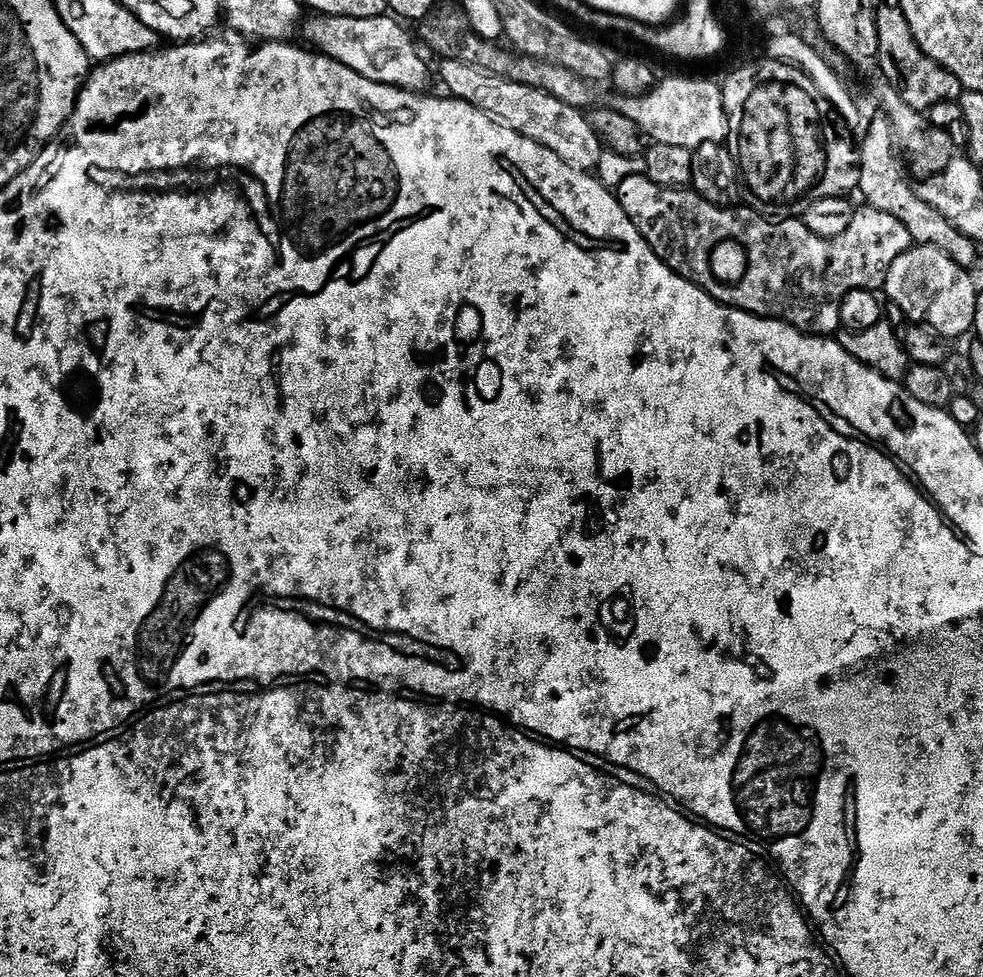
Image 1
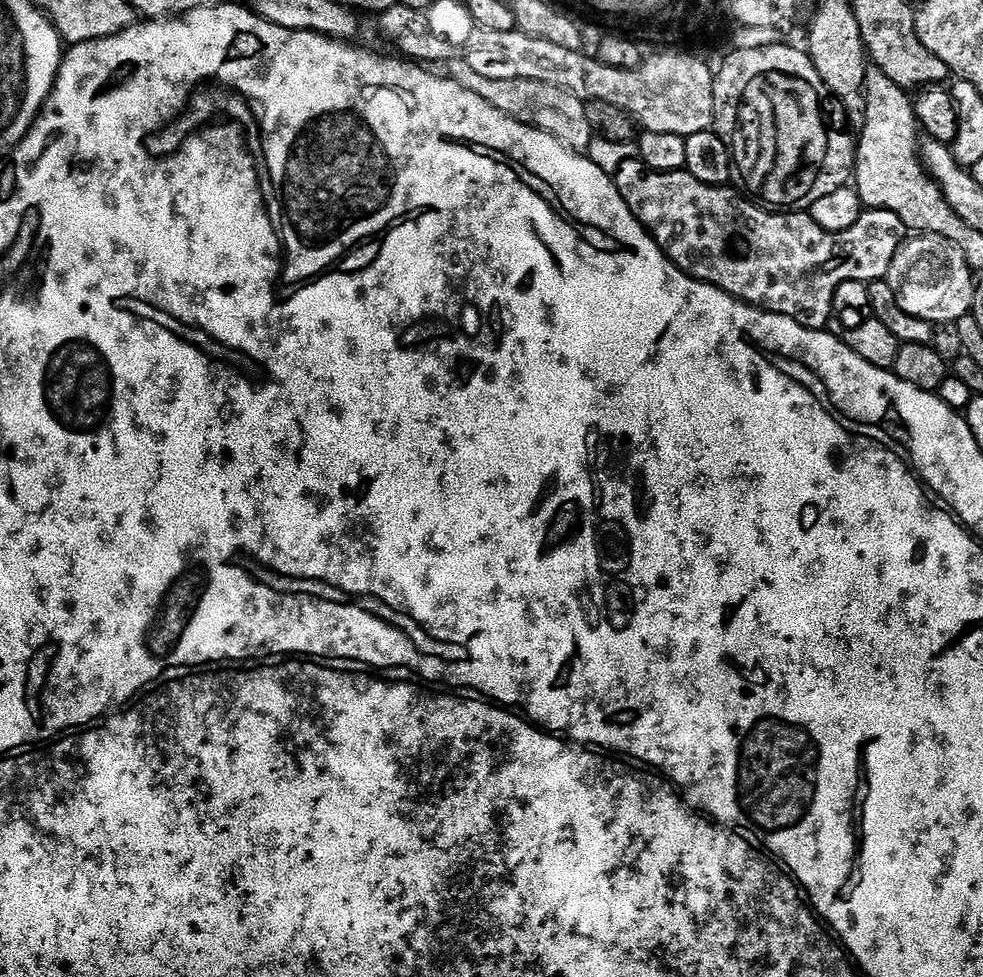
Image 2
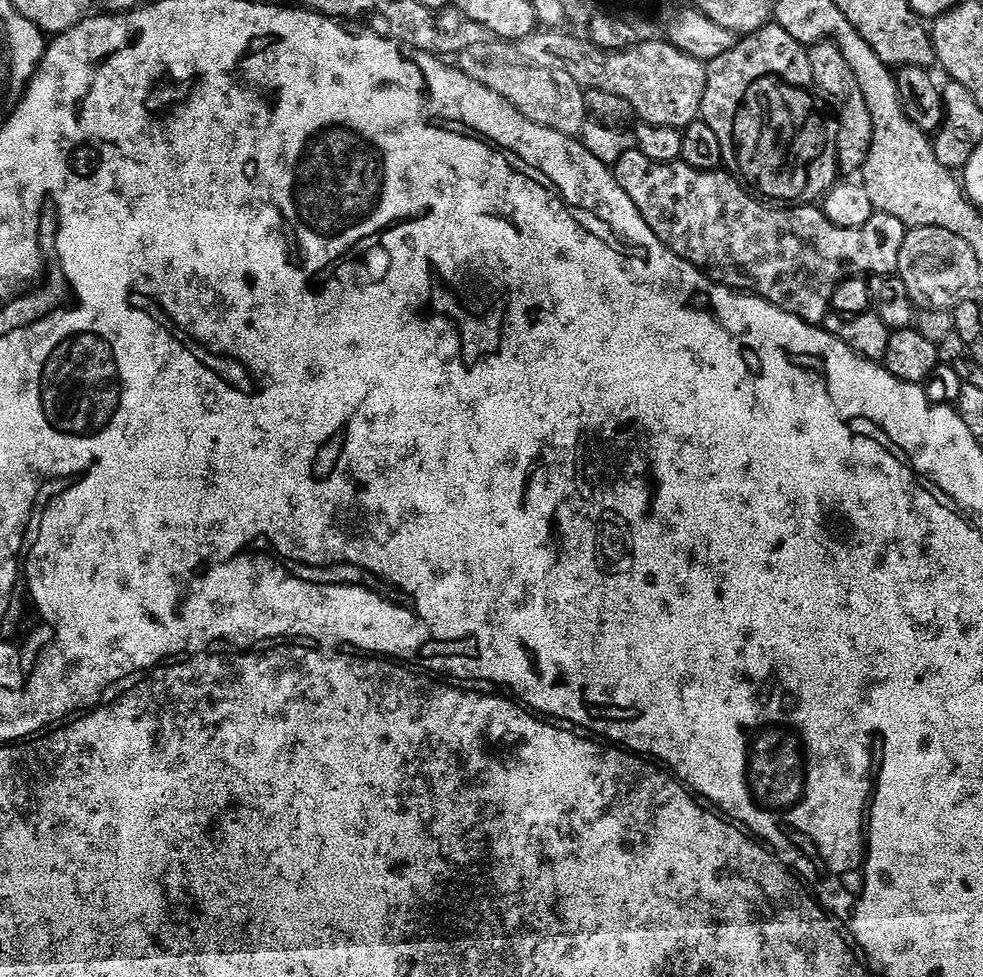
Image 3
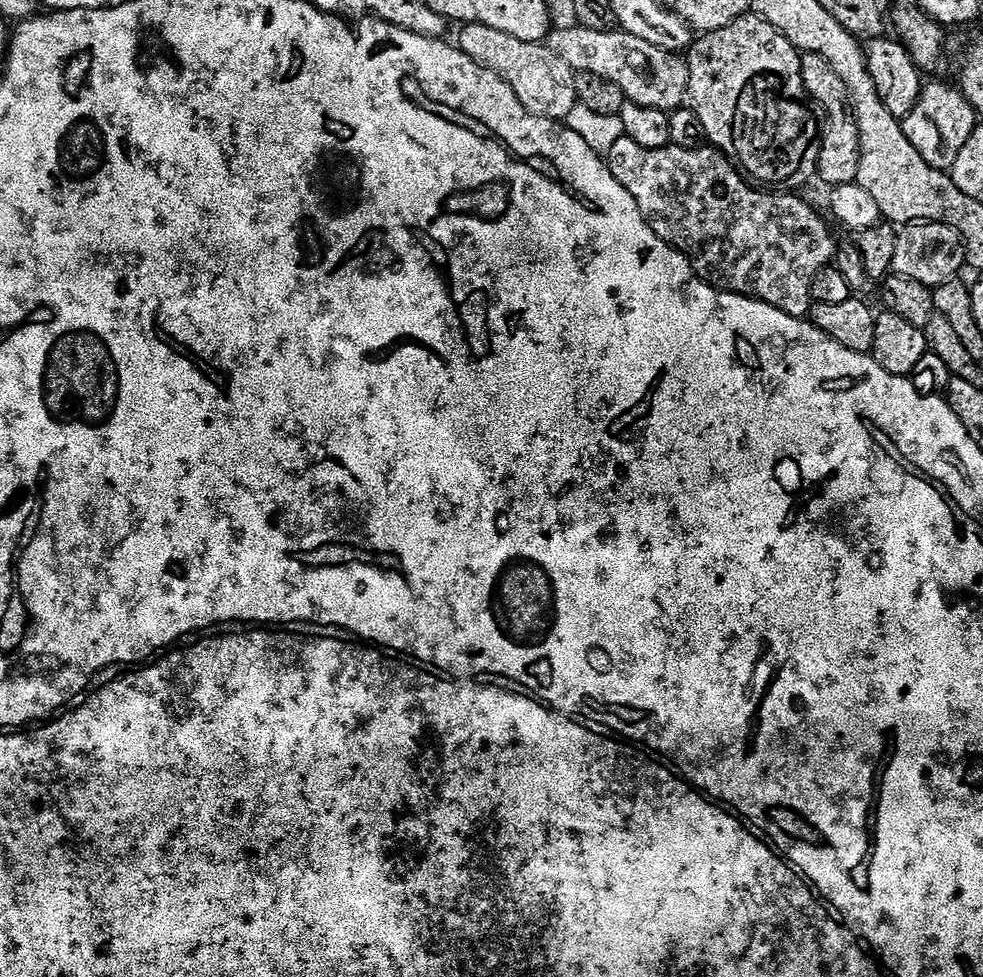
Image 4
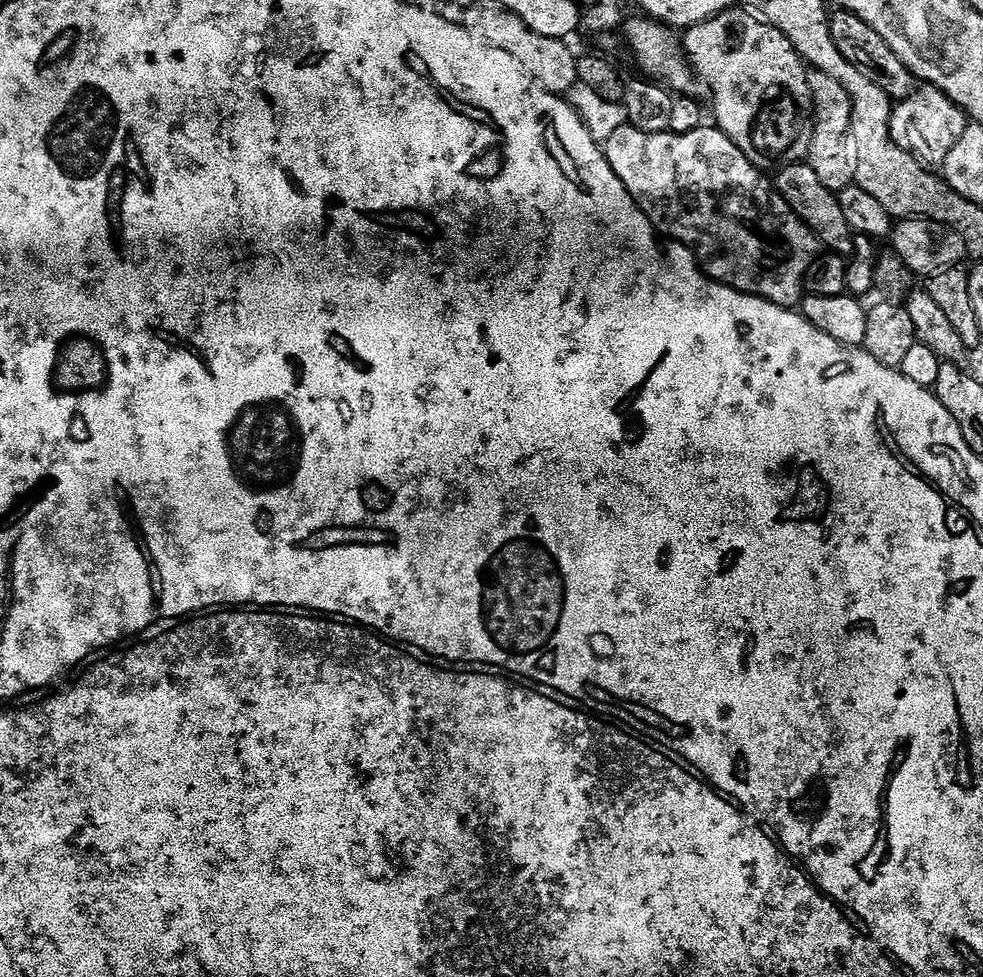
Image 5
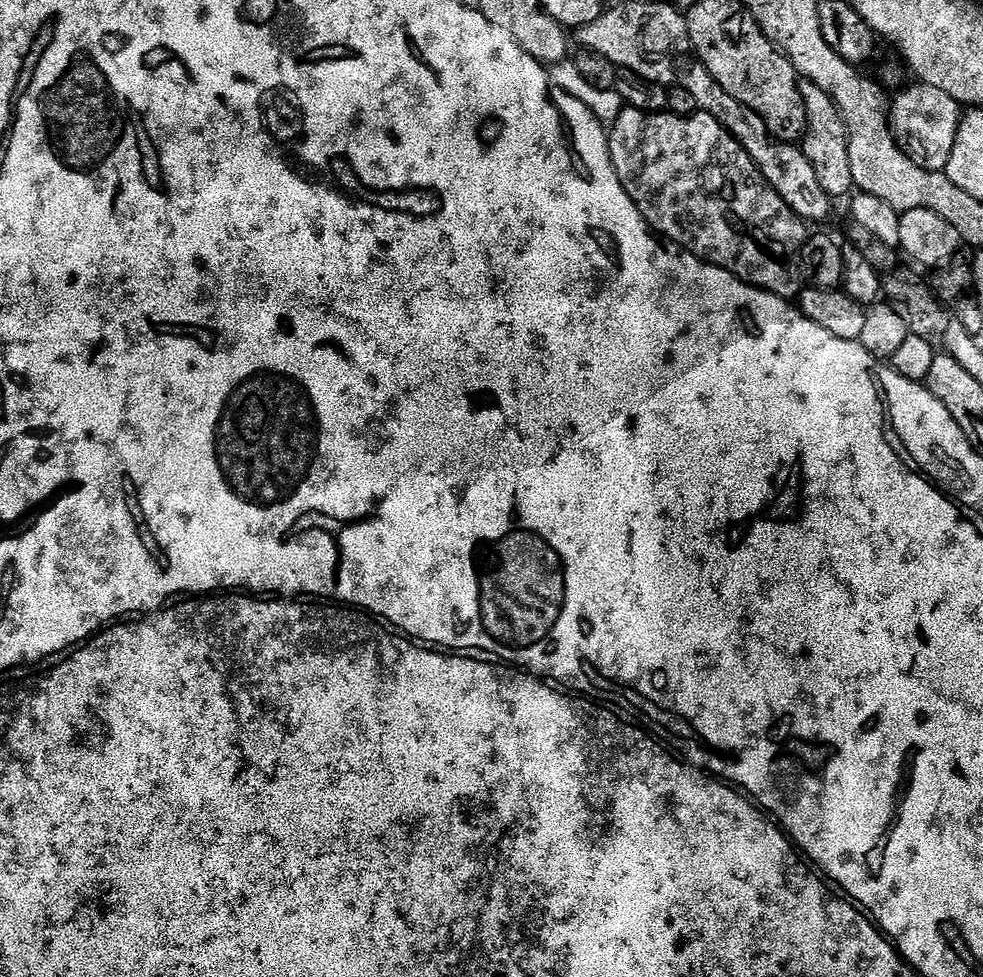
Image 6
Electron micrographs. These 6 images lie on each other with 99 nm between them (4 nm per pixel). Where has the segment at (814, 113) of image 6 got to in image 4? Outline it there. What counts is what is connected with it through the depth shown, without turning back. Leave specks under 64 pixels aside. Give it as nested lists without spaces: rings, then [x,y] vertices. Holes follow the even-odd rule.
[[[805,52],[801,55],[800,61],[802,62],[802,82],[813,100],[820,105],[824,119],[824,135],[820,137],[816,176],[822,183],[828,184],[829,189],[843,184],[855,184],[860,161],[860,134],[856,112],[852,108],[850,90],[846,82],[842,82],[842,77],[834,70],[834,66],[830,66],[830,62],[822,58],[822,54]]]

